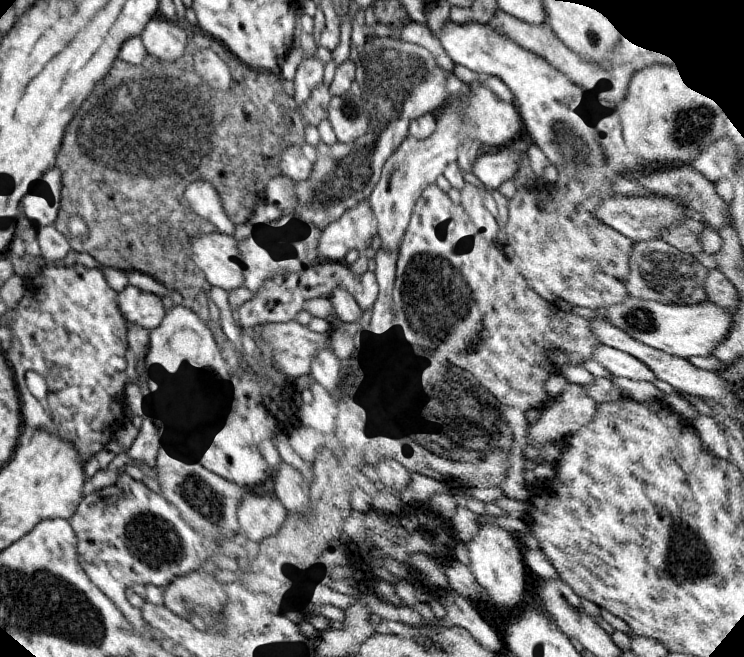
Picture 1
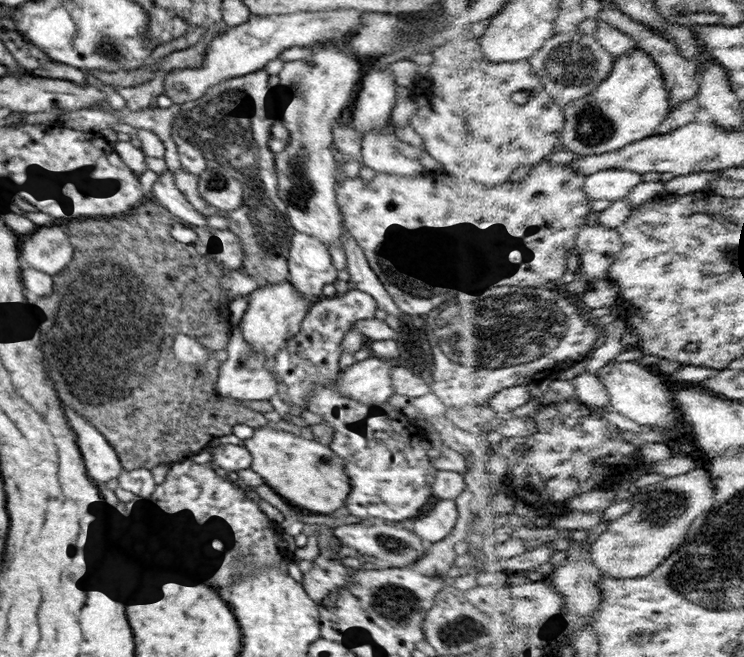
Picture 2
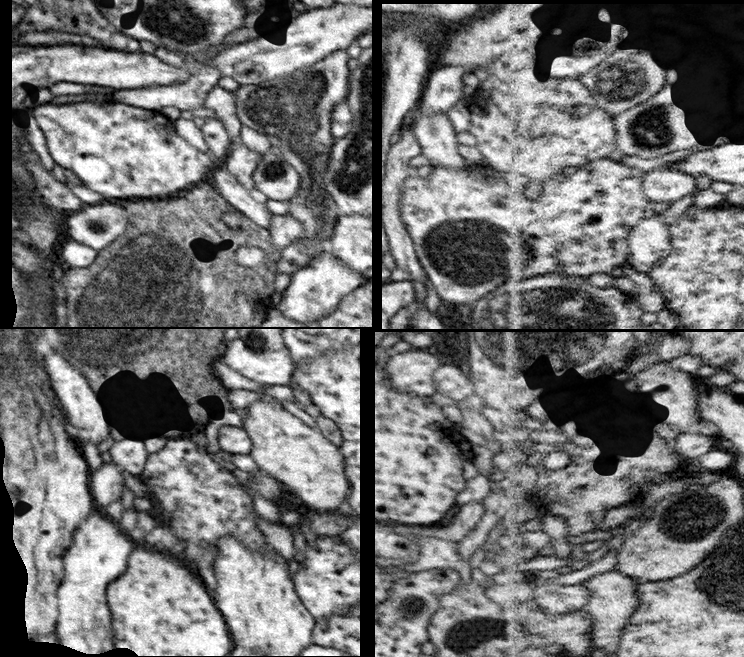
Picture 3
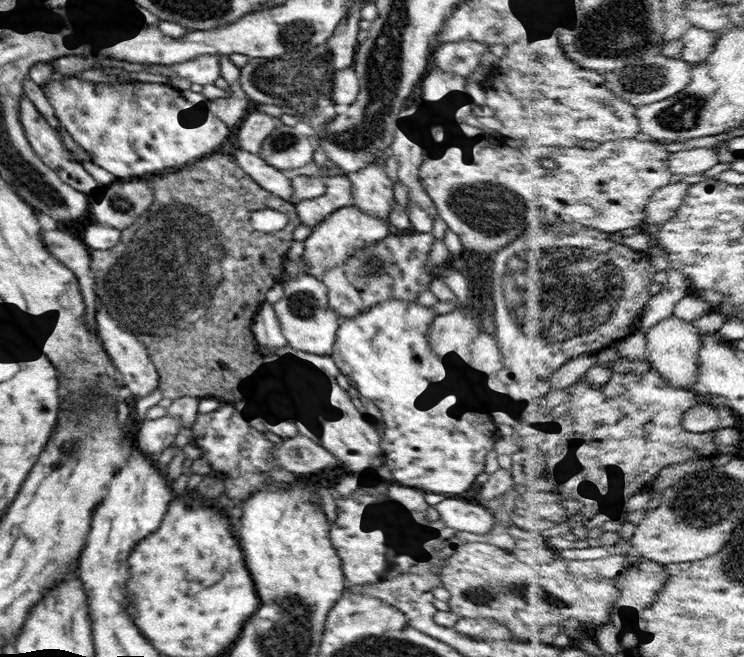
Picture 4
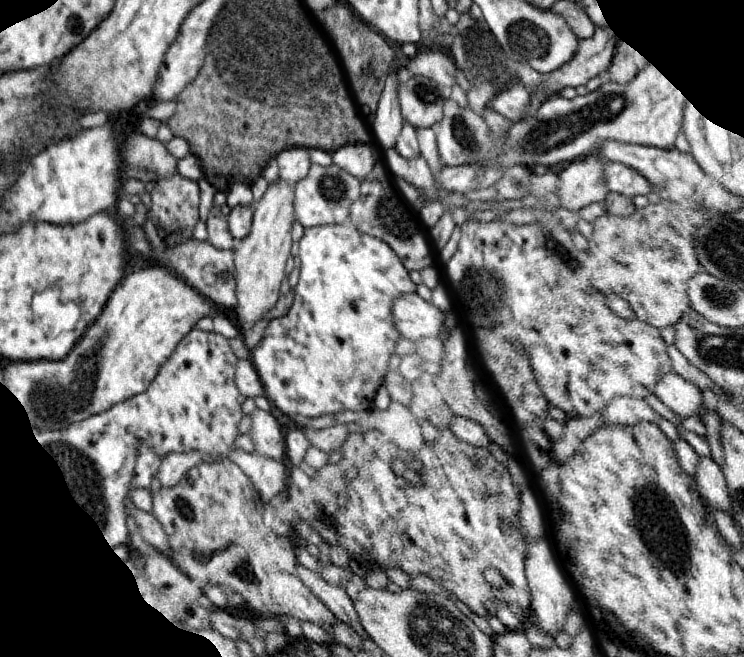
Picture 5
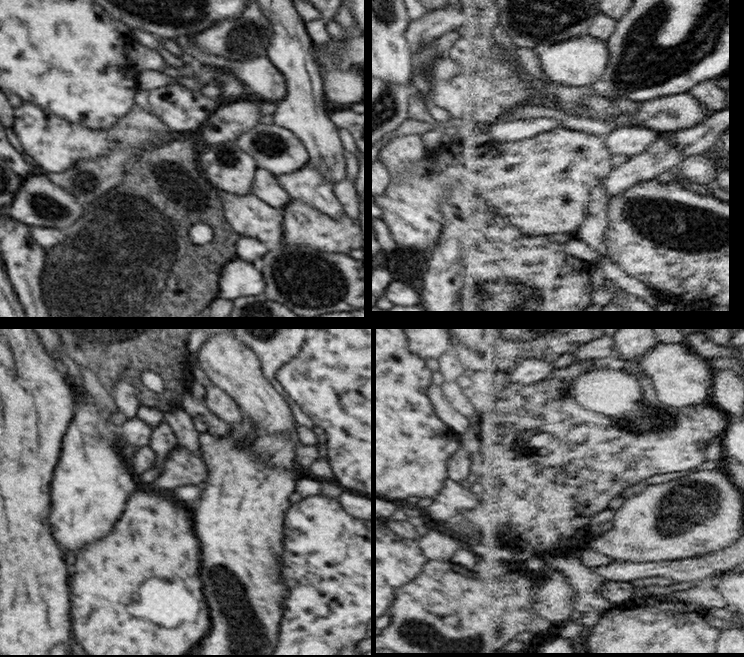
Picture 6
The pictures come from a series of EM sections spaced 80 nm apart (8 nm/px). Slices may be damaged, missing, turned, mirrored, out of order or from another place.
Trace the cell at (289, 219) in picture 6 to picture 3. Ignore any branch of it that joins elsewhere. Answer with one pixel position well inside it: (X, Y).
(315, 290)

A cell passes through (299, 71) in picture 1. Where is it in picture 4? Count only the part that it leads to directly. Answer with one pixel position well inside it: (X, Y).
(270, 177)

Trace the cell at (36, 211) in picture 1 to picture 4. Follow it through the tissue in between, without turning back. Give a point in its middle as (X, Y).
(131, 356)

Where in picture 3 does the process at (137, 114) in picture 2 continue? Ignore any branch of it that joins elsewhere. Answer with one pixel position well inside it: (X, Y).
(223, 102)

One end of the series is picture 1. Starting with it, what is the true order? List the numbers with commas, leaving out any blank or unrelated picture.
1, 2, 3, 4, 5, 6

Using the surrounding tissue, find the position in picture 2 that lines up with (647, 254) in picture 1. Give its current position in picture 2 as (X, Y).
(547, 59)

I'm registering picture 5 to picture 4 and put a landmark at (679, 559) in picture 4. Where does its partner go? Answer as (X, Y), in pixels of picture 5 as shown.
(375, 637)

